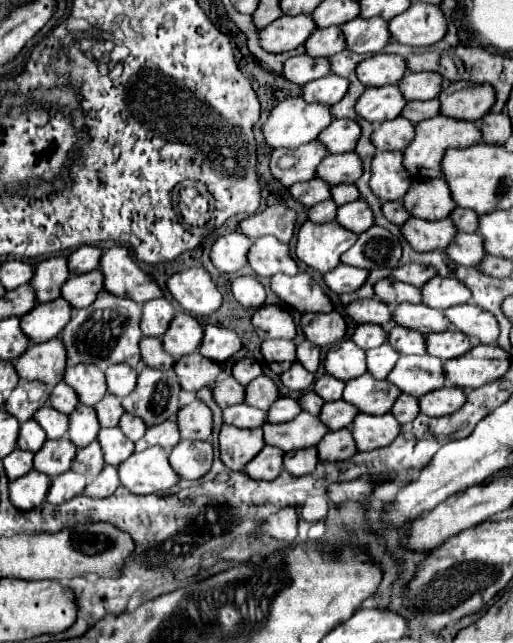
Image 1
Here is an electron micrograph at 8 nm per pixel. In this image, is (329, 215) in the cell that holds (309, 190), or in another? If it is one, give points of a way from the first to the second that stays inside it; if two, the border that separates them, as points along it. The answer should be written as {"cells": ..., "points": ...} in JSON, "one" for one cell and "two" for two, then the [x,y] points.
{"cells":"two","points":[[309,208],[313,207],[314,205],[320,204],[322,201],[328,201],[328,199],[332,199]]}

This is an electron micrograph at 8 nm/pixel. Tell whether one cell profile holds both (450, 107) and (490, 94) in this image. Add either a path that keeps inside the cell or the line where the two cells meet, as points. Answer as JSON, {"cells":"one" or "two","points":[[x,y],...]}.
{"cells":"one","points":[[453,99]]}

